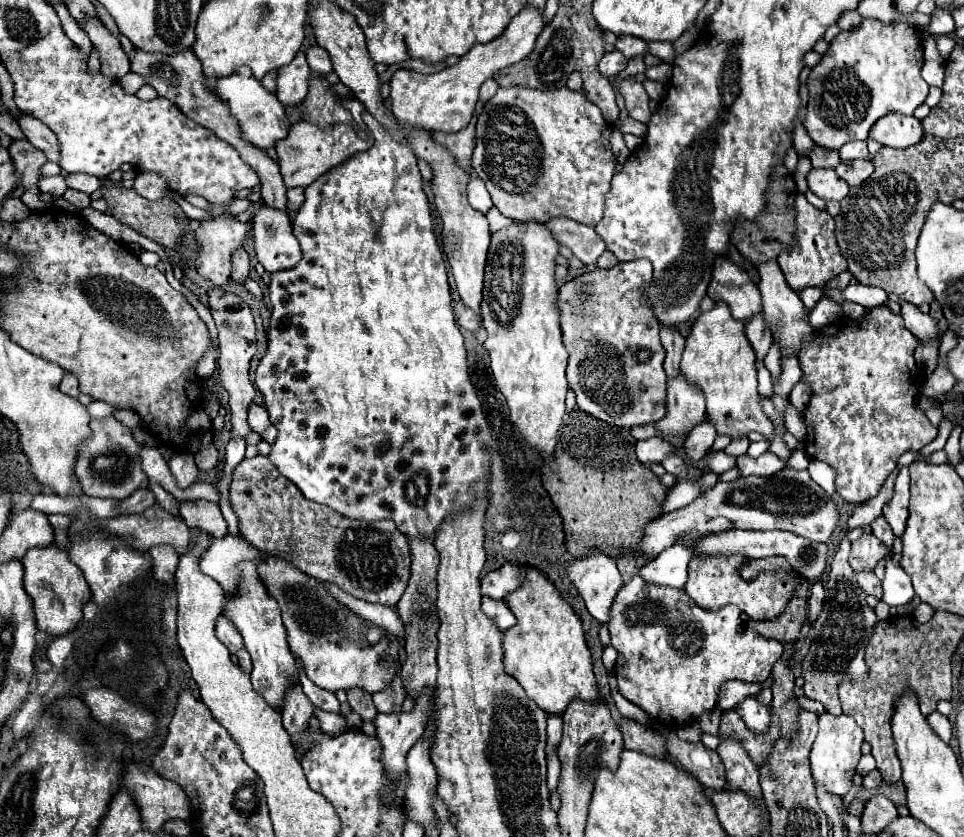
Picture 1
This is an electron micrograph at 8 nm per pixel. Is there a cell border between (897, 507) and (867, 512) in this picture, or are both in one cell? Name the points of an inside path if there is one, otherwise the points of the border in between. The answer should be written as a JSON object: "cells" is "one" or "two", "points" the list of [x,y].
{"cells":"two","points":[[882,516],[882,510],[885,506],[885,503],[888,503],[892,499],[894,493],[894,484],[897,475],[899,474],[899,469]]}

